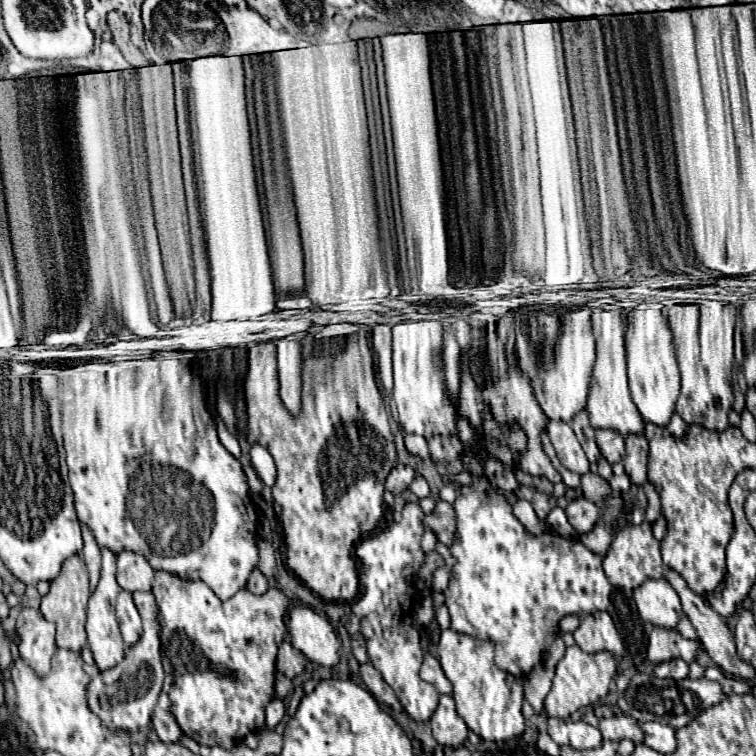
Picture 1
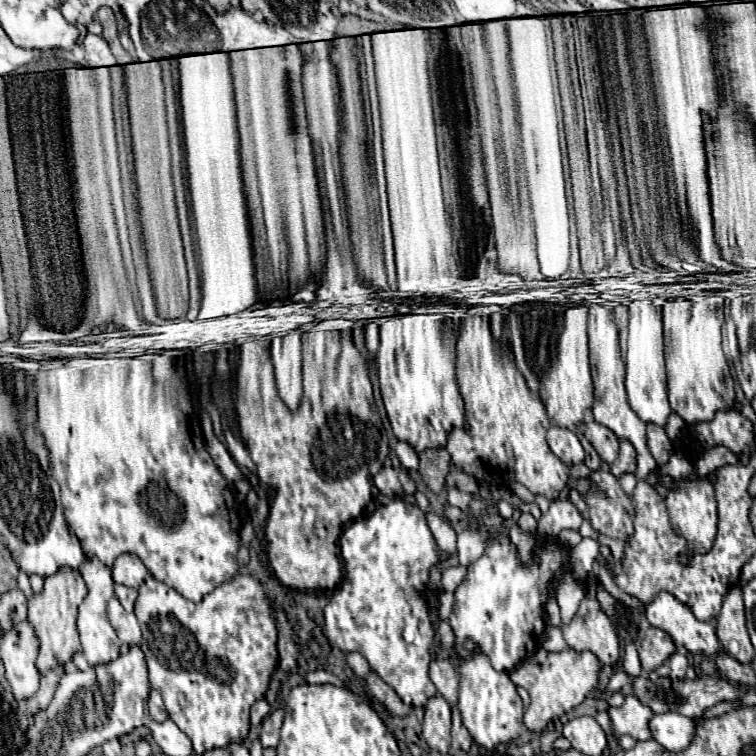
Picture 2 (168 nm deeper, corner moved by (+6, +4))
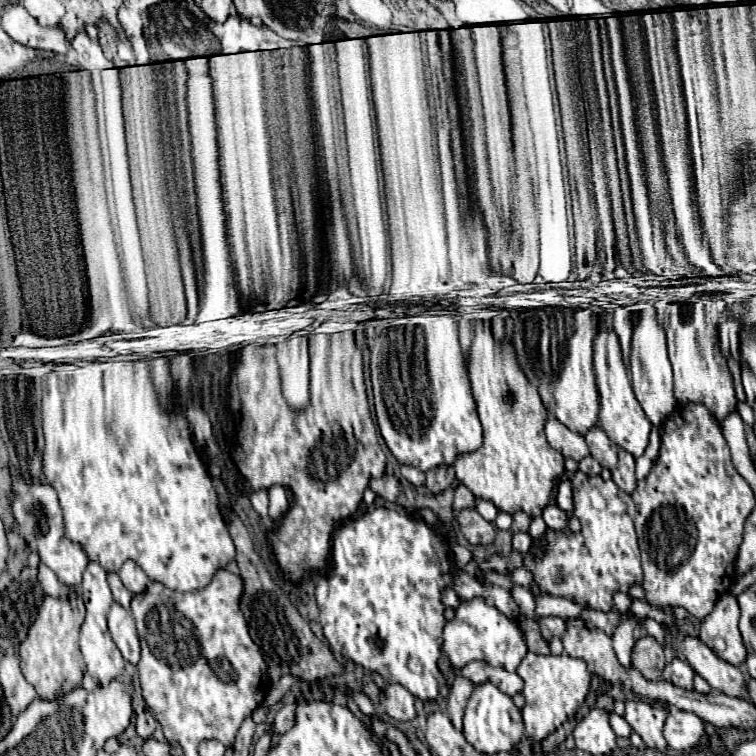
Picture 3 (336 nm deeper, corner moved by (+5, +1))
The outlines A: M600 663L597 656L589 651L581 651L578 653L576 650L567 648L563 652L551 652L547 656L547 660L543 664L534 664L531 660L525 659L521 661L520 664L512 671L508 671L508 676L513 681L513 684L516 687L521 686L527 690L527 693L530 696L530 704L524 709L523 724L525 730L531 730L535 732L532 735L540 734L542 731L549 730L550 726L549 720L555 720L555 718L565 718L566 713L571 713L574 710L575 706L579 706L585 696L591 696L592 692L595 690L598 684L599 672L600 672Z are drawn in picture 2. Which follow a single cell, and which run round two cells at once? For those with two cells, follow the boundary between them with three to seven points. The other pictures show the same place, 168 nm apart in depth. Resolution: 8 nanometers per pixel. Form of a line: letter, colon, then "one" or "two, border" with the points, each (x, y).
A: one

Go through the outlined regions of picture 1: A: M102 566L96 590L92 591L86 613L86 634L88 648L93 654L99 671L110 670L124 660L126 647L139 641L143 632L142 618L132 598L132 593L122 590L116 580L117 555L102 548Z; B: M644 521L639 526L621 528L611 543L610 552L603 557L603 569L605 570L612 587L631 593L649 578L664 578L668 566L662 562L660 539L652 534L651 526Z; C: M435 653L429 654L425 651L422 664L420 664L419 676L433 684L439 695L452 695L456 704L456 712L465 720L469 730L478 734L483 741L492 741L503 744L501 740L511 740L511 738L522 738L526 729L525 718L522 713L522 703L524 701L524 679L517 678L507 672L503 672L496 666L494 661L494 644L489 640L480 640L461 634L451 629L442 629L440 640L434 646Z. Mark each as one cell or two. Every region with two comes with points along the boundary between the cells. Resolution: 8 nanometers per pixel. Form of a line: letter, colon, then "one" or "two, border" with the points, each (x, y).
A: two, border (121, 590), (117, 593), (114, 609), (119, 631), (126, 646)
B: one
C: two, border (436, 653), (440, 668), (451, 685), (452, 694)

